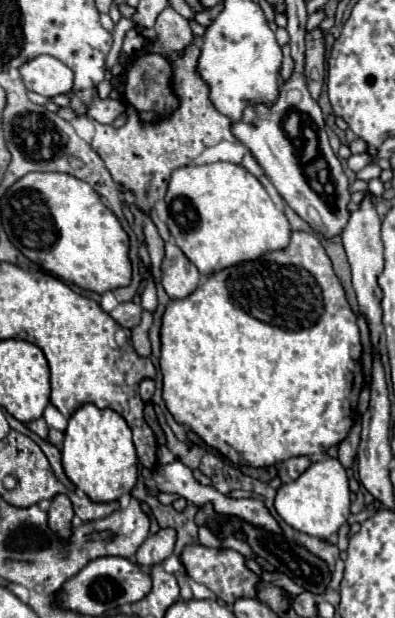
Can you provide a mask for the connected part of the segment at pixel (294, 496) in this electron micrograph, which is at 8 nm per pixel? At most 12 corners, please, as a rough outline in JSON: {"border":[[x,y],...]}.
{"border":[[336,458],[280,486],[274,506],[292,528],[330,538],[350,516]]}

